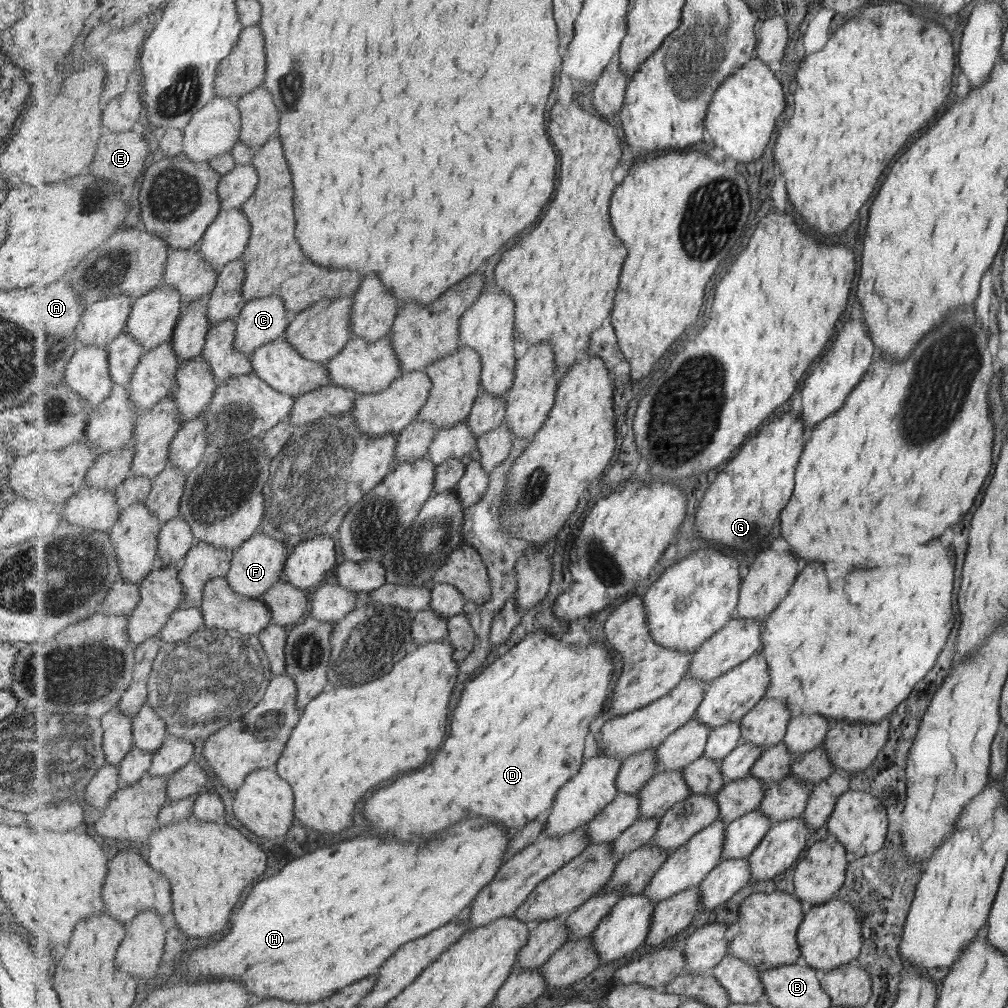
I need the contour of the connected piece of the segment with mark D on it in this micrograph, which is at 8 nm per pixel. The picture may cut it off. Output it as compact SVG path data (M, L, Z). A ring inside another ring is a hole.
M547 628L529 633L519 644L500 655L498 659L481 671L475 679L466 683L465 692L462 691L461 704L455 710L455 716L451 722L451 738L447 738L441 752L435 756L435 760L429 766L421 768L419 772L407 774L407 776L399 778L395 784L375 792L365 804L365 810L363 810L365 818L371 822L371 826L377 830L379 836L397 836L403 840L411 840L413 836L421 836L423 840L427 840L427 838L435 836L437 832L443 832L449 826L453 826L455 822L463 820L465 816L487 816L491 822L505 824L511 832L519 830L521 826L525 826L525 824L529 824L539 817L545 817L554 805L559 790L582 770L585 742L587 742L587 737L591 732L591 722L593 722L593 718L597 718L605 710L605 704L613 692L614 682L617 680L617 678L613 680L613 670L615 670L615 662L619 661L613 660L613 656L616 654L607 651L605 644L598 641L589 642L586 646L563 645L561 639L557 639L554 632Z

